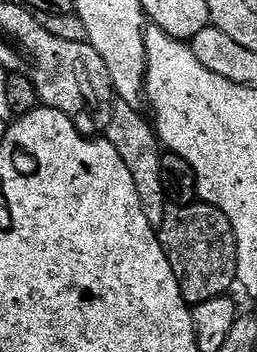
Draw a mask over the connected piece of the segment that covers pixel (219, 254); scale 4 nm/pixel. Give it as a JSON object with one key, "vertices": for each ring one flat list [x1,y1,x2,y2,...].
{"vertices":[[193,203,186,206,169,204,158,231,166,259,174,267,178,287,187,305,206,303,206,299,218,299,229,292,231,285,237,284,238,243,230,219,218,207]]}

